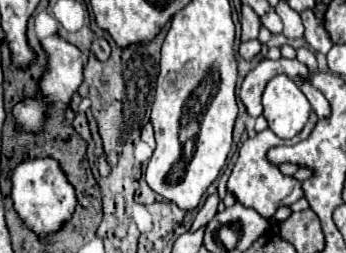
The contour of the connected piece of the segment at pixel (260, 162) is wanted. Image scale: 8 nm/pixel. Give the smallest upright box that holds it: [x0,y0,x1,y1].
[227,111,317,219]

